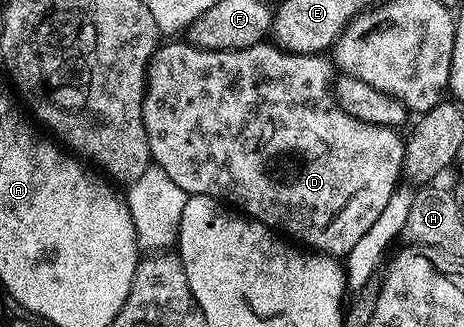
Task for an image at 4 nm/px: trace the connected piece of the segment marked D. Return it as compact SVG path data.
M186 41L166 43L156 50L145 68L142 120L144 132L147 134L150 162L160 167L164 175L169 177L169 181L173 181L173 185L177 185L188 195L208 195L211 199L220 200L246 218L270 227L272 232L282 233L288 240L312 252L332 257L346 256L347 252L353 249L353 245L357 245L357 241L365 237L369 225L373 225L373 221L381 217L385 205L389 205L389 197L395 191L399 181L397 179L399 175L401 177L405 163L404 136L394 127L362 123L333 102L332 87L337 71L326 54L298 55L292 51L282 51L267 41L240 51L206 51L193 47Z

